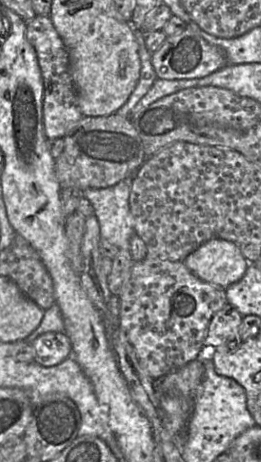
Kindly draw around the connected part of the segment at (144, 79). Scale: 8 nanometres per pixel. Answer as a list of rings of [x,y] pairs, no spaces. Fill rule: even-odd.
[[[132,26],[132,31],[138,43],[140,58],[140,75],[137,84],[127,101],[115,112],[120,116],[129,117],[137,102],[147,93],[152,84],[157,79],[156,73],[151,63],[151,54],[145,45],[145,32]]]

